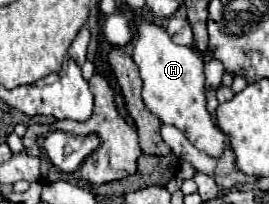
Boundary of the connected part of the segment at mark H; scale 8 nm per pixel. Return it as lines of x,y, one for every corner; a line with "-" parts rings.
134,17
136,39
134,39
134,63
140,67
140,77
144,81
142,99
148,111
152,111
162,123
178,127
186,139
204,151
206,155
220,159
222,153
230,147
230,135
214,123
212,115
206,109
204,95
204,61
192,47
176,45
170,35
142,17

